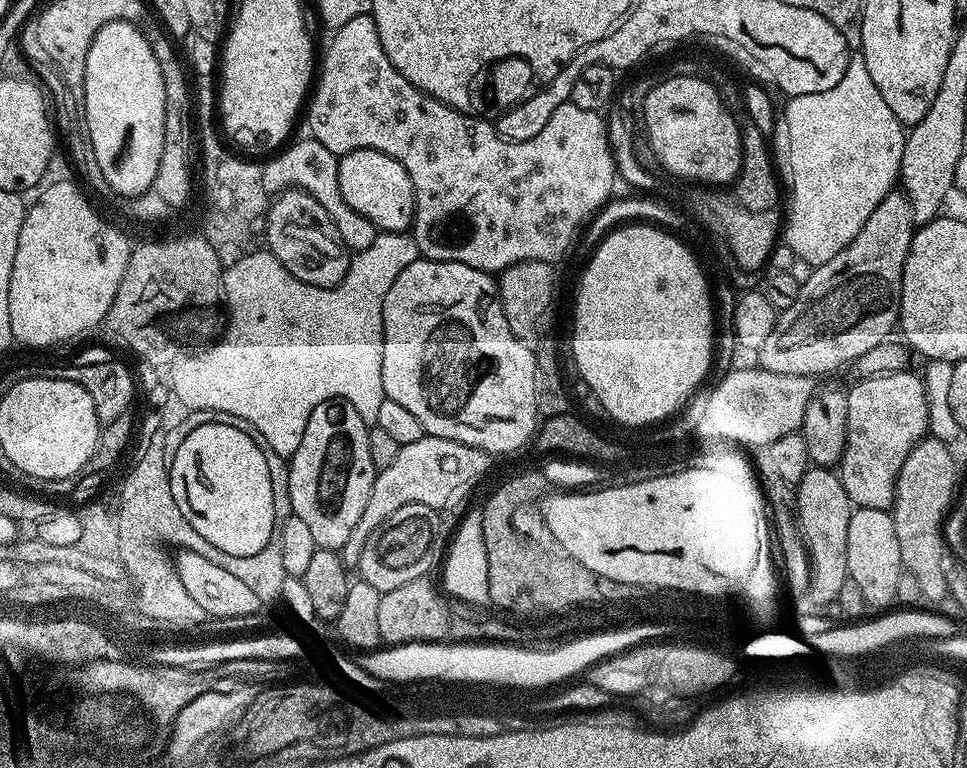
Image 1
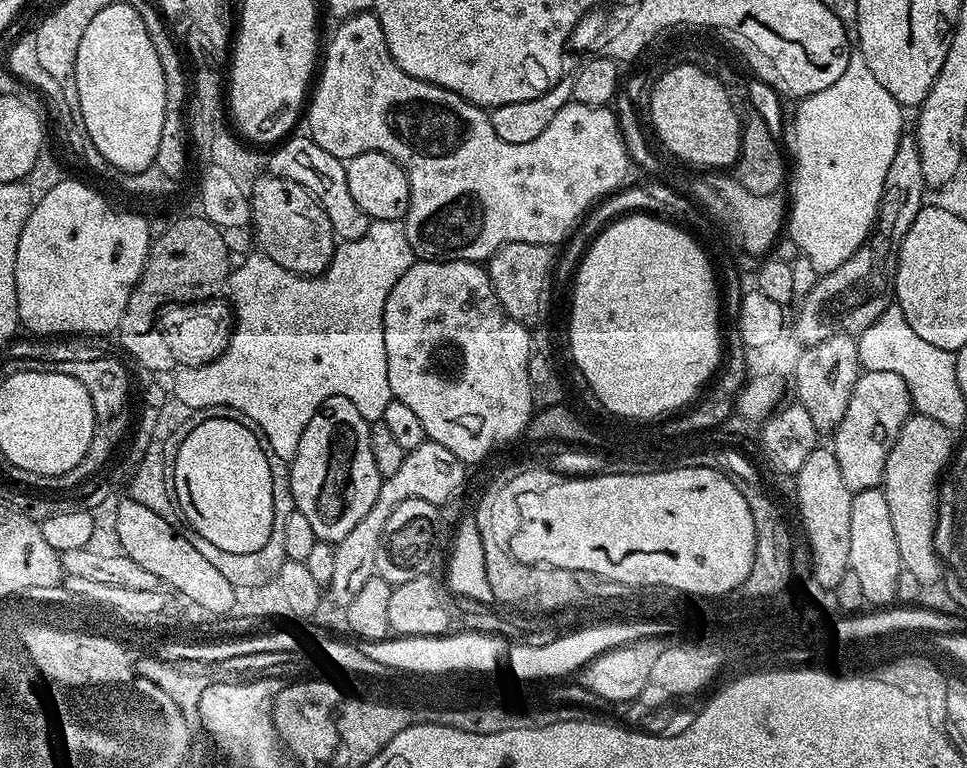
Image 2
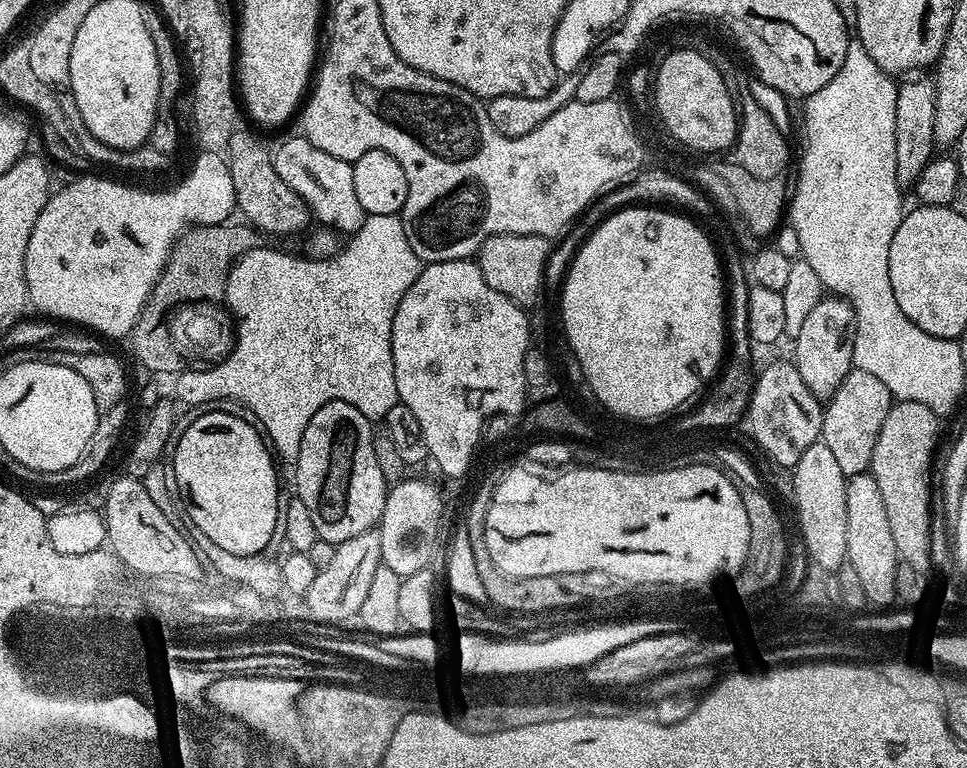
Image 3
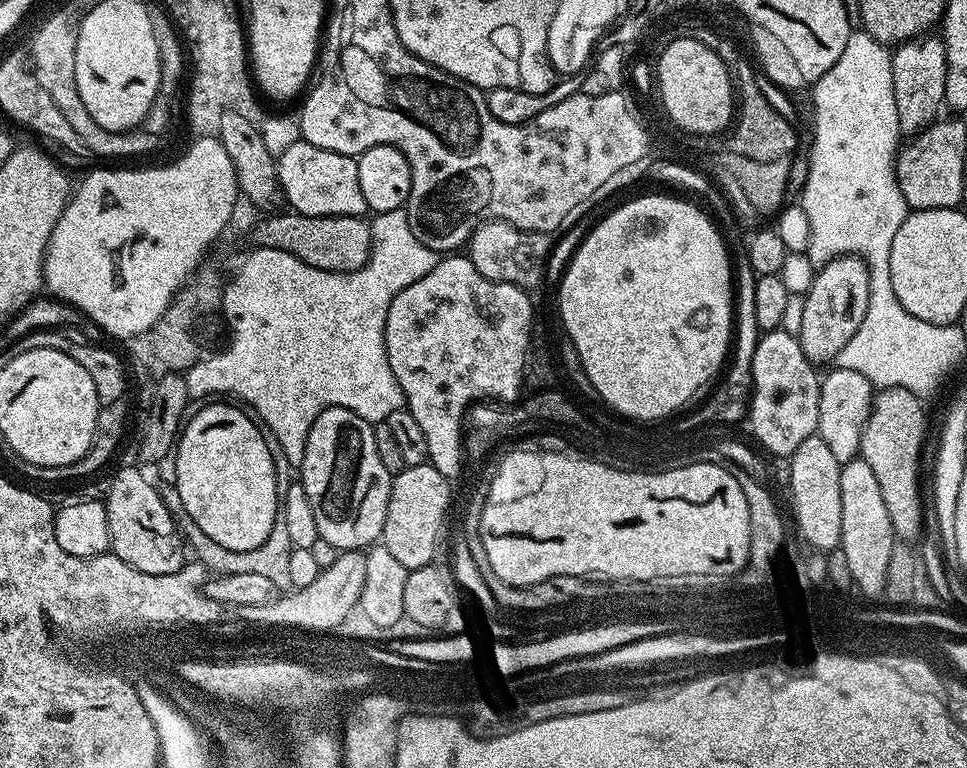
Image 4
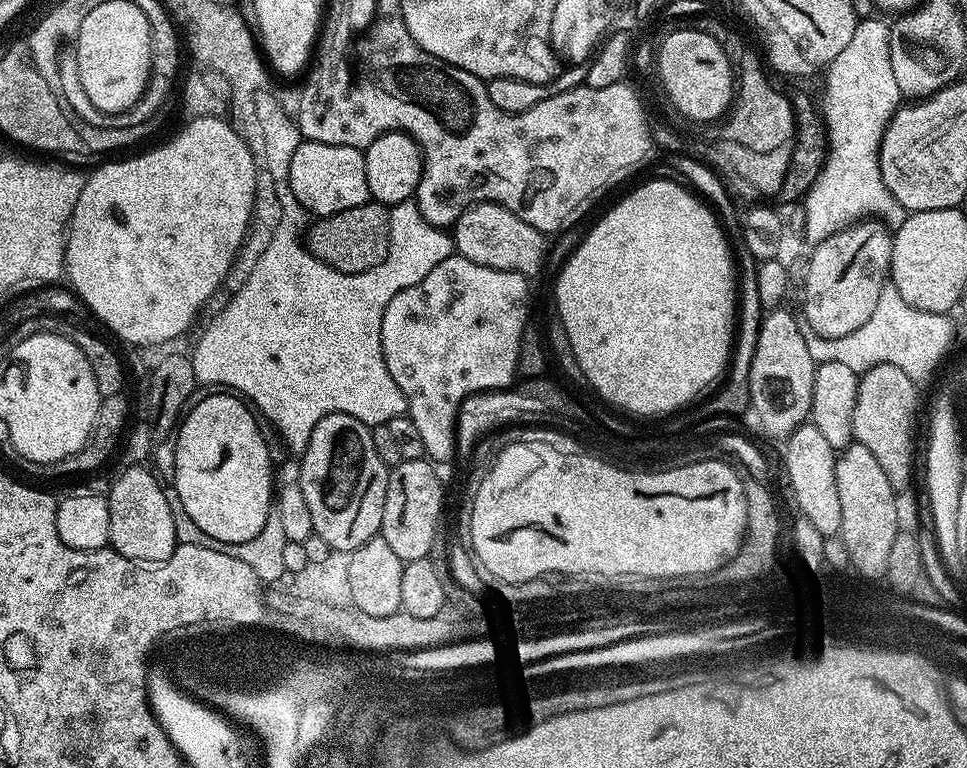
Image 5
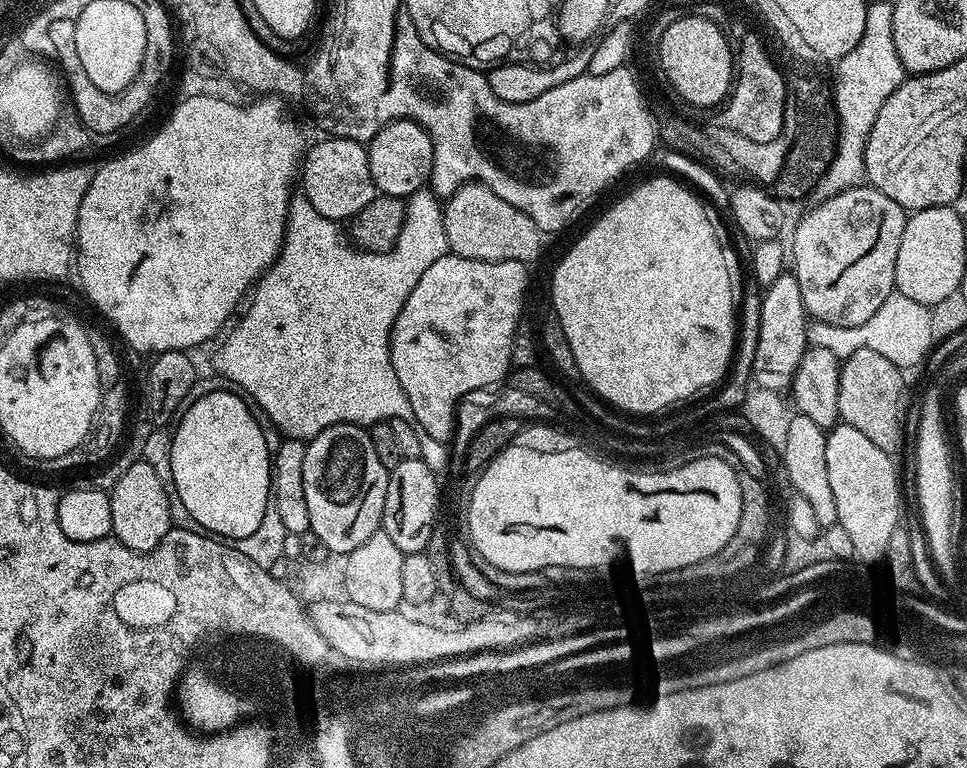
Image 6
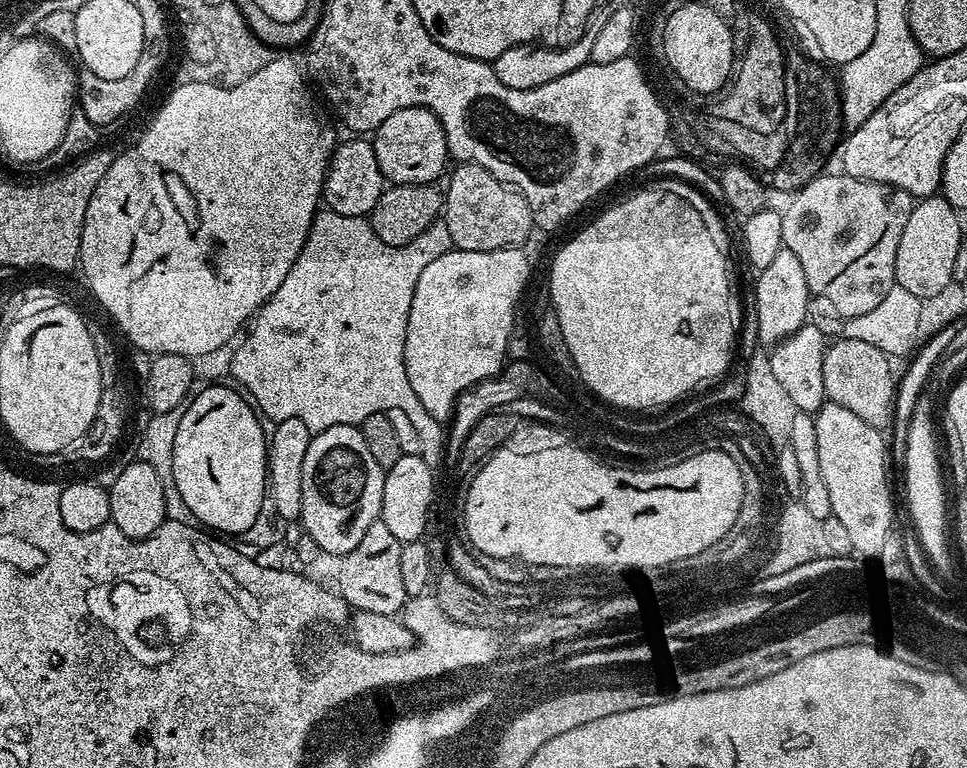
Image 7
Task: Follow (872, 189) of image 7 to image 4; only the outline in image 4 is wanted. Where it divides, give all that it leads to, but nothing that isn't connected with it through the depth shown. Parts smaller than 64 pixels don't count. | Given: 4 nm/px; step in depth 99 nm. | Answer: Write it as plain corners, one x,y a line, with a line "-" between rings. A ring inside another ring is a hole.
837,256
823,265
808,288
808,297
800,308
800,332
798,339
806,358
813,365
821,366
835,361
836,355
858,334
862,318
866,318
866,306
870,302
870,278
868,268
858,256

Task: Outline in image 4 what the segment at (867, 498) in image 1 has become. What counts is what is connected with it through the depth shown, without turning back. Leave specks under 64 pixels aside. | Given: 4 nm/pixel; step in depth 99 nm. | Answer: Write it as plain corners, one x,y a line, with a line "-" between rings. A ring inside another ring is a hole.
833,367
831,371
823,373
820,382
816,430
822,438
822,442
826,442
826,446
830,446
834,458
838,458
838,462
843,466
857,459
862,430
872,412
874,385
868,381
866,374
858,374
855,370

